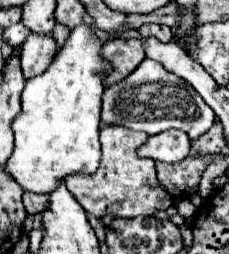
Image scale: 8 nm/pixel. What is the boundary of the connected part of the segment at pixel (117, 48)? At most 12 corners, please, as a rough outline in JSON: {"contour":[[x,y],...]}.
{"contour":[[139,38],[105,42],[103,56],[113,72],[111,86],[127,78],[143,62]]}

